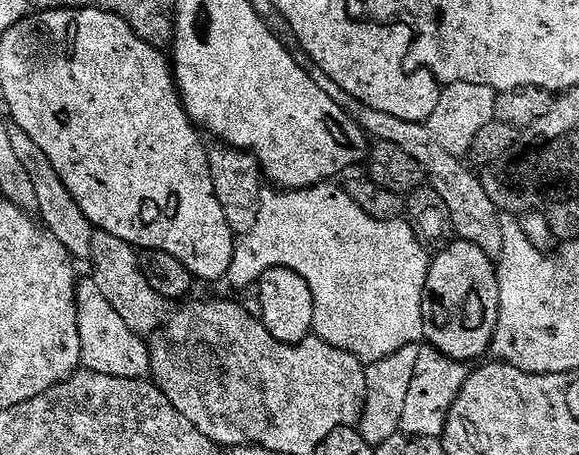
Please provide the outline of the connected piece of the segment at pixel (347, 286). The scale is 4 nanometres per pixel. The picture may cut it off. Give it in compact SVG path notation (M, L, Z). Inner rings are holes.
M326 182L310 188L262 191L255 226L236 241L227 284L252 289L262 274L273 267L293 270L307 282L314 298L312 335L339 350L349 351L362 362L372 362L381 358L381 282L397 292L399 250L417 250L419 246L415 246L417 239L408 220L377 220L360 209L344 187L335 185Z

